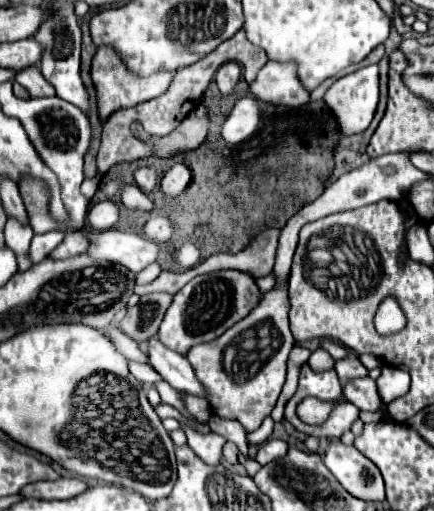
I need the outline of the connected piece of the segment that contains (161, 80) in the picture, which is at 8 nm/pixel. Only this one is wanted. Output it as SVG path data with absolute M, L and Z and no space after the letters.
M99 48L97 54L93 56L93 62L91 62L91 80L95 86L95 94L97 94L99 120L105 122L117 110L131 108L131 106L137 106L141 102L147 102L151 98L161 96L169 88L171 78L173 78L173 72L153 74L149 78L133 78L133 74L129 74L129 70L125 70L125 64L119 62L119 58L113 54L113 50Z

